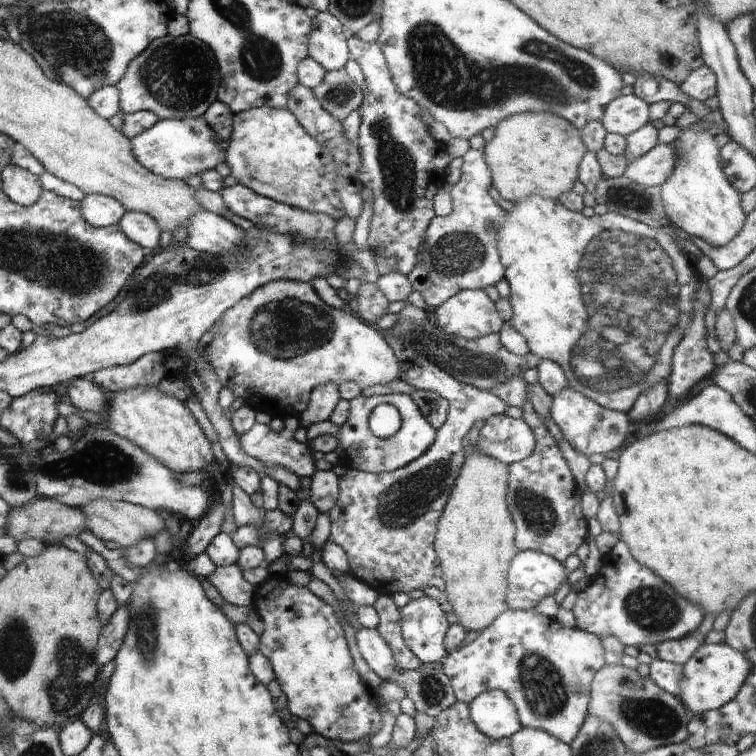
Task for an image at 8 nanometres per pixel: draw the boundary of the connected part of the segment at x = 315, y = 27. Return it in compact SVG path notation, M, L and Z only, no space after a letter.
M328 11L312 18L312 30L308 39L309 56L325 71L344 69L350 54L347 48L348 35L343 24Z

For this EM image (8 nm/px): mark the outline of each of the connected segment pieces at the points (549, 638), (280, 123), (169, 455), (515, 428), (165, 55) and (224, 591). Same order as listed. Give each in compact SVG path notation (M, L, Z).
M509 608L497 616L492 624L483 628L476 640L447 653L442 660L442 670L450 678L458 701L470 705L485 690L501 690L516 707L523 727L543 730L570 745L588 715L592 679L605 664L605 650L598 635L581 631L577 627L564 627L554 618L538 613L535 608Z
M252 107L233 115L225 162L240 184L266 198L339 219L347 214L337 197L333 152L316 142L286 108Z
M151 387L147 391L130 389L110 394L107 409L110 414L110 429L163 462L178 476L182 473L211 470L215 458L211 442L202 432L192 412L176 397L162 394L157 387Z
M508 415L491 416L479 431L476 448L480 454L511 465L528 458L535 447L535 436L524 419Z
M190 32L178 38L168 34L153 40L133 61L129 62L124 76L115 84L119 90L120 108L126 113L150 111L159 119L202 117L208 104L204 102L204 88L216 92L221 85L219 62L211 46L193 37Z
M235 566L216 567L206 577L226 602L234 606L252 606L256 584L247 581L247 576Z

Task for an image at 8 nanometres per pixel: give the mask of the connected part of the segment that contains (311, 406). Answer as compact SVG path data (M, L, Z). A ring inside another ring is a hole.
M328 383L312 389L306 410L298 416L301 426L308 428L315 422L329 420L340 399L341 394L335 384Z

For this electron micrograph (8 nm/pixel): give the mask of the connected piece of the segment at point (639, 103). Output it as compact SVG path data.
M634 93L612 99L603 112L600 122L608 133L627 137L636 129L651 122L649 104Z

